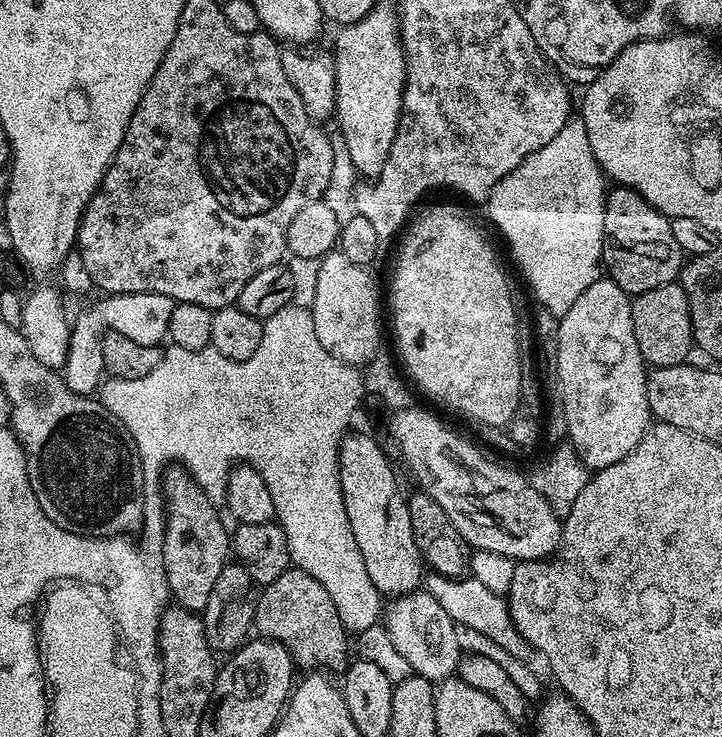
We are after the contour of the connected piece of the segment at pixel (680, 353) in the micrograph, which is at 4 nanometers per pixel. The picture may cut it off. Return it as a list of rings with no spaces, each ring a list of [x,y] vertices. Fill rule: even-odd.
[[[679,283],[663,284],[654,290],[639,293],[632,302],[632,317],[638,350],[645,365],[653,369],[669,368],[689,359],[688,351],[694,348],[692,315],[684,289]]]

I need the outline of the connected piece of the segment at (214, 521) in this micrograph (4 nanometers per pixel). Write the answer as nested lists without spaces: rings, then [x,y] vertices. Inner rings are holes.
[[[172,466],[165,472],[163,496],[166,505],[166,523],[162,533],[164,576],[168,579],[169,590],[179,601],[179,607],[200,614],[210,602],[215,583],[229,557],[230,532],[224,529],[215,506],[208,501],[211,499],[183,467]]]

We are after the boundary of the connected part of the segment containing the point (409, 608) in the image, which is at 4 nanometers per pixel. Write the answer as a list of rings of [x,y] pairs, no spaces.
[[[427,590],[406,592],[389,601],[382,612],[382,624],[388,627],[393,650],[412,667],[409,669],[415,675],[433,682],[443,682],[455,677],[462,663],[459,636],[461,633],[450,614],[446,614],[446,610],[442,610],[438,602],[434,602]]]

